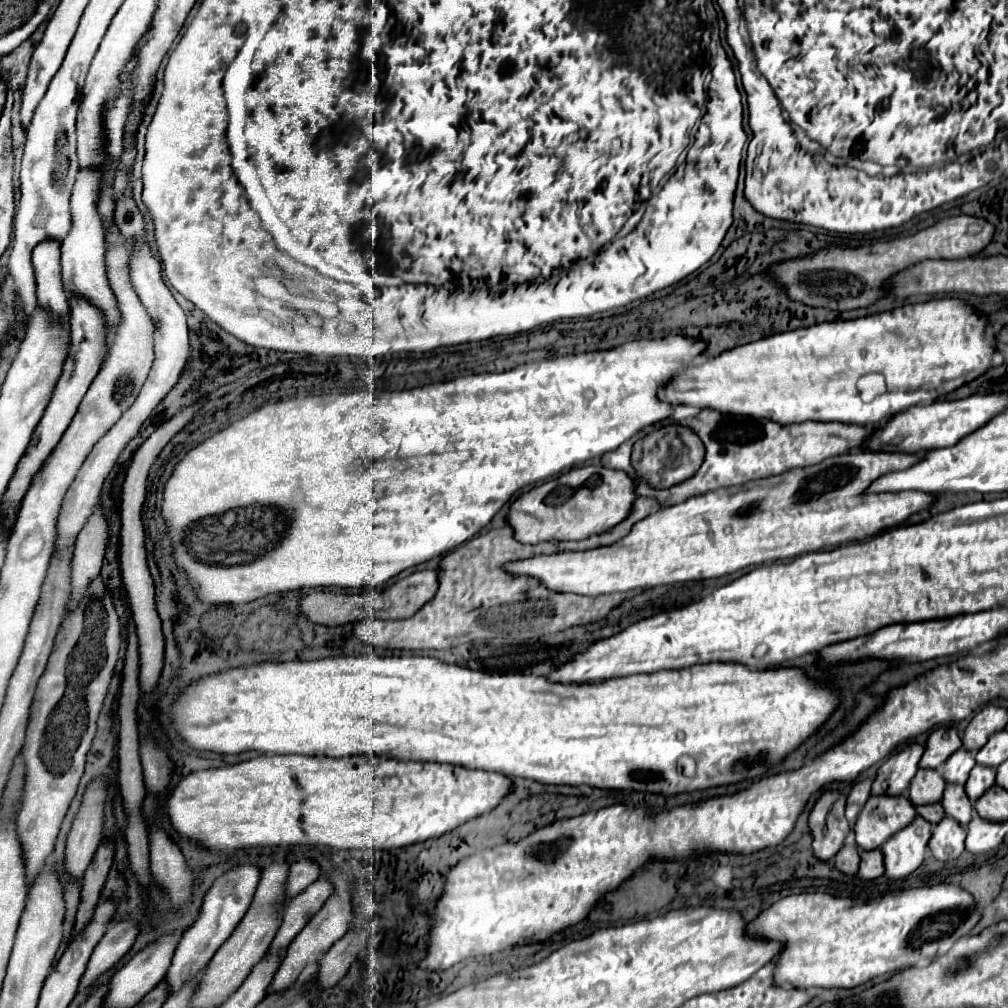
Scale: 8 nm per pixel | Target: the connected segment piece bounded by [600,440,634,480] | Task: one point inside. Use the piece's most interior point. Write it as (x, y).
(620, 458)

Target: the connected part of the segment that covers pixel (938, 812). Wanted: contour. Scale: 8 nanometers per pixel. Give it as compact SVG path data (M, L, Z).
M928 804L928 806L920 806L920 808L916 808L916 810L918 810L918 814L920 814L924 820L928 820L930 824L938 824L938 822L944 818L944 810L942 810L940 804Z

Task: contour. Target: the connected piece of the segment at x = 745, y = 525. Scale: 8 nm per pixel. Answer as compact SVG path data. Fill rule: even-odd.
M866 450L838 454L814 466L788 470L742 486L718 488L688 498L682 504L662 508L636 522L630 534L614 544L514 560L506 562L502 570L512 576L536 578L552 592L600 596L720 578L746 566L796 558L823 547L876 536L928 508L930 502L936 500L934 494L864 492L882 474L904 470L918 460L922 460L918 454L908 456Z

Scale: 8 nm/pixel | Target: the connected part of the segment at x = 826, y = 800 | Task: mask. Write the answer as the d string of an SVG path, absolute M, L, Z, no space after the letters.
M824 792L810 812L810 828L814 834L812 852L820 862L830 862L850 832L848 820L844 816L844 806L844 794Z

